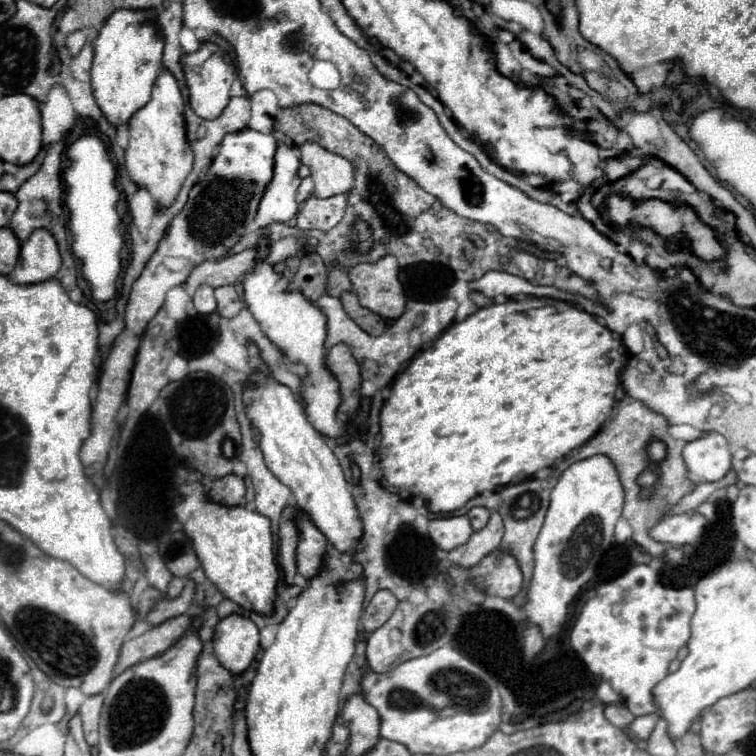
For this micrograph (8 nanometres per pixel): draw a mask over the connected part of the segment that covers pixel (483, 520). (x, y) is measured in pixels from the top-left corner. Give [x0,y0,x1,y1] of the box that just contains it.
[469,507,489,531]

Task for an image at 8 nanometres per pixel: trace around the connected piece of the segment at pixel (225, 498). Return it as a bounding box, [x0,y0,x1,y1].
[209,475,245,505]

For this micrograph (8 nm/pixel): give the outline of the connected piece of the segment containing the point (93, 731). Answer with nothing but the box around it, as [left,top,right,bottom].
[79,695,103,745]

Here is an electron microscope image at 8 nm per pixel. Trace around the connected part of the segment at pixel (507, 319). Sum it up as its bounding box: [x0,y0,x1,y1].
[379,297,627,513]

